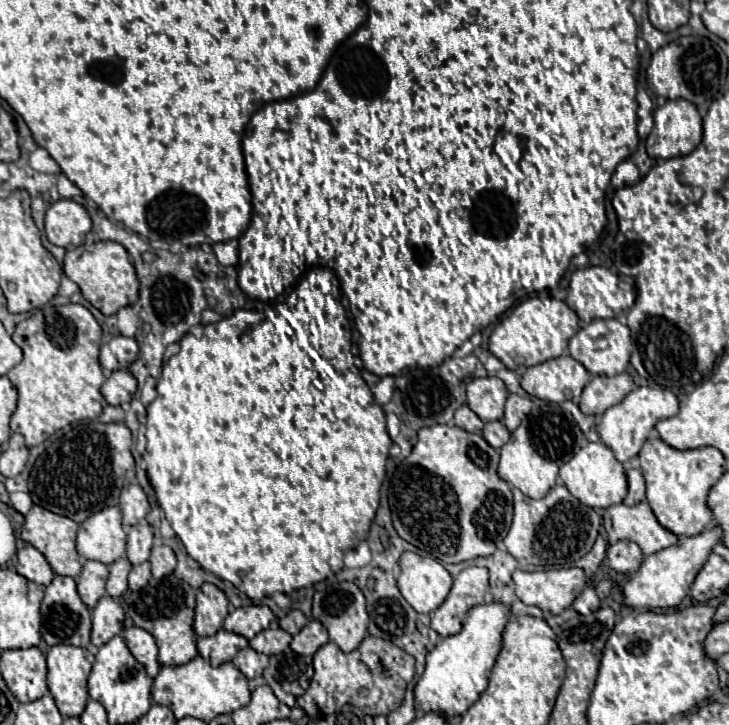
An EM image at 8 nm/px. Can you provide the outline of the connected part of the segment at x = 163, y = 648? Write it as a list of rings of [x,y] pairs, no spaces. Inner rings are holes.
[[[168,575],[168,577],[162,577],[162,579],[152,577],[144,589],[130,595],[128,617],[134,621],[136,627],[146,629],[156,639],[158,663],[162,663],[162,665],[184,665],[184,663],[188,663],[190,659],[194,659],[198,655],[198,651],[196,651],[196,633],[192,629],[192,623],[194,623],[194,589],[188,583],[180,581],[178,577],[174,577],[174,575]]]

